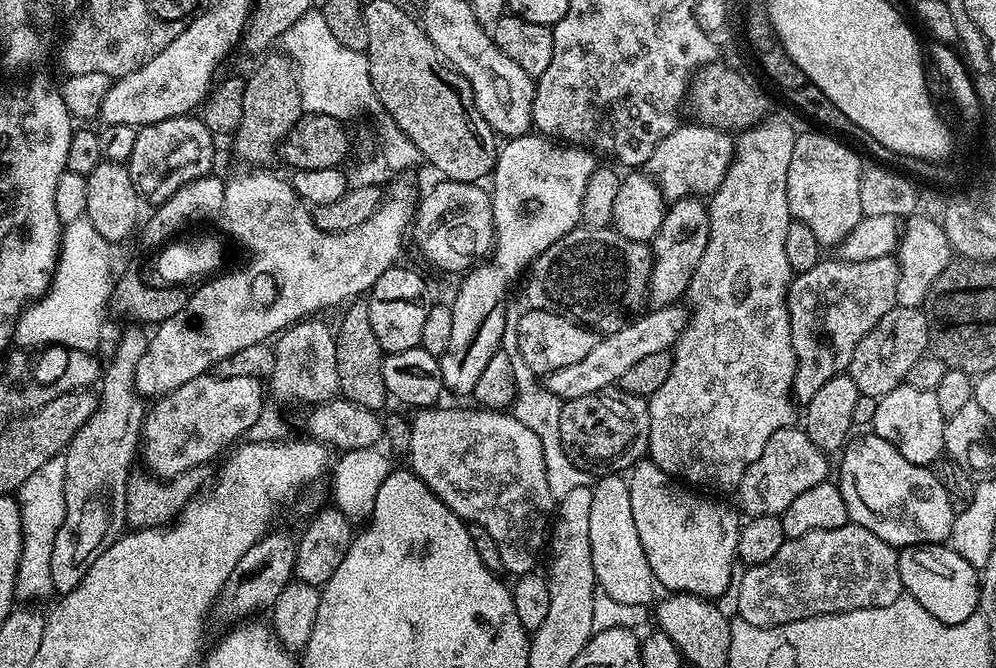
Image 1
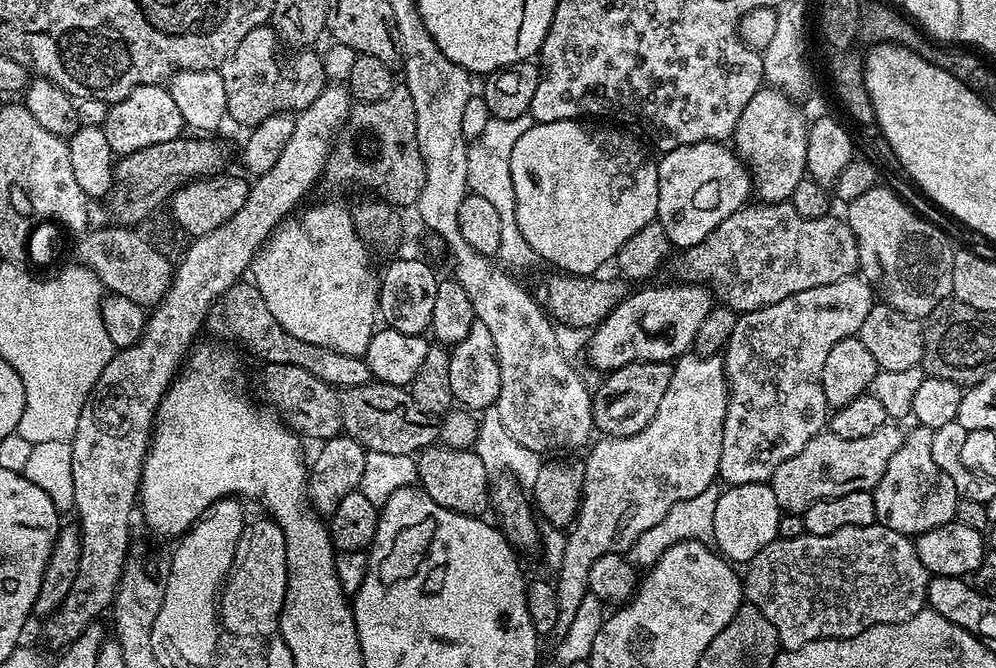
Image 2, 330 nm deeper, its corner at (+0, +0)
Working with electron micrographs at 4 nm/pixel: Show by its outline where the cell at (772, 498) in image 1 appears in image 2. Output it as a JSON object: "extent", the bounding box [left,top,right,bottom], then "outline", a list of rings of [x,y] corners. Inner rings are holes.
{"extent":[770,422,906,513],"outline":[[[896,422],[884,424],[874,434],[866,434],[866,438],[838,438],[831,430],[825,430],[810,438],[794,458],[786,458],[782,466],[774,470],[770,481],[774,490],[774,498],[778,498],[778,506],[784,512],[803,513],[814,502],[825,500],[826,498],[838,498],[842,494],[851,492],[872,492],[878,486],[882,474],[886,474],[886,466],[890,463],[890,458],[898,451],[898,446],[902,446],[906,435],[905,429],[900,429],[901,425]]]}

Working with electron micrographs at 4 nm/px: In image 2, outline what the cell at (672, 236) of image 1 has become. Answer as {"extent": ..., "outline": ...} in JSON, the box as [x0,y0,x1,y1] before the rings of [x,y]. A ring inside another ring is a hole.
{"extent":[730,86,810,204],"outline":[[[762,86],[754,98],[746,102],[746,110],[742,110],[742,118],[738,118],[736,129],[732,131],[730,140],[734,151],[741,161],[746,162],[755,191],[758,196],[760,192],[759,199],[763,203],[783,204],[791,201],[798,182],[806,179],[810,120],[804,117],[799,106],[795,99],[784,95],[779,89]]]}

